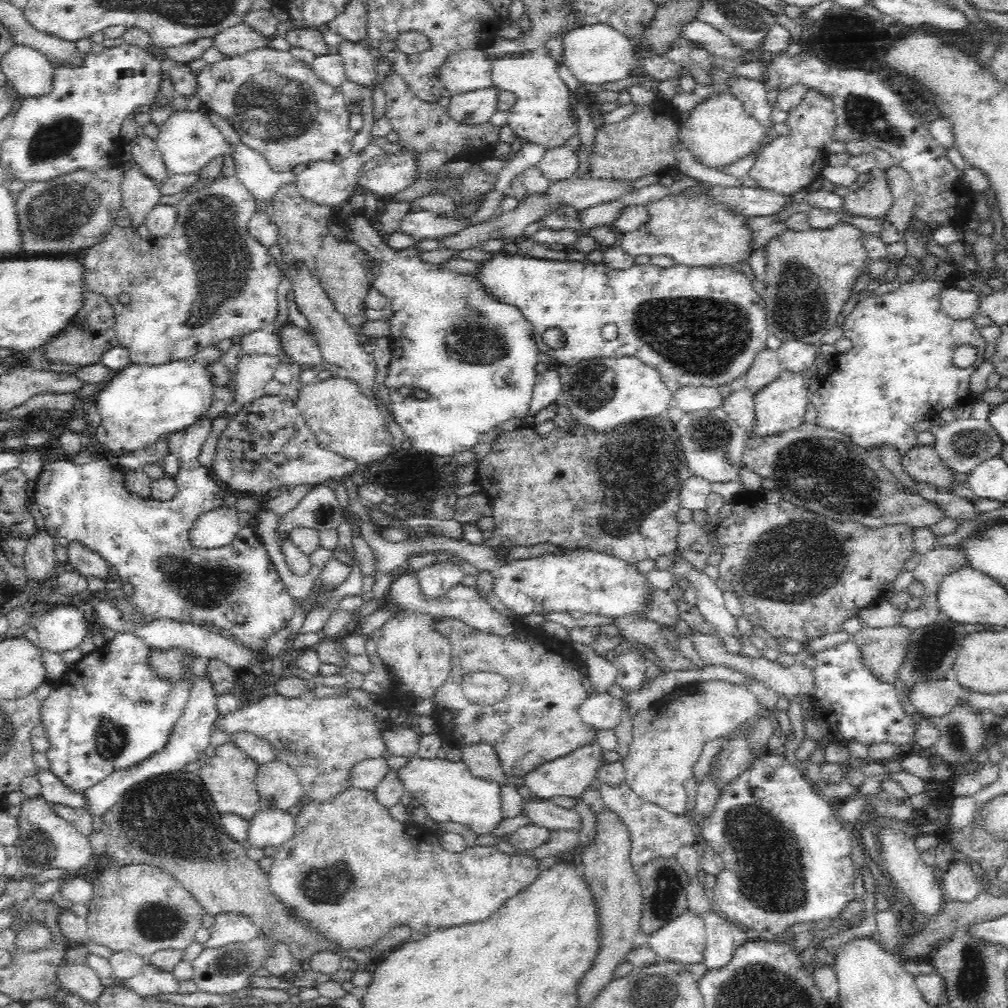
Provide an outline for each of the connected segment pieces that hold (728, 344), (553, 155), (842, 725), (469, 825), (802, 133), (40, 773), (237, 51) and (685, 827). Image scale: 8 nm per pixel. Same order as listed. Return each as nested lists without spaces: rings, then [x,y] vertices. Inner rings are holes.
[[[494,254],[491,261],[482,262],[482,266],[477,274],[484,281],[487,289],[492,292],[494,297],[500,299],[502,302],[518,307],[524,314],[524,317],[529,320],[533,325],[533,338],[538,346],[538,349],[545,352],[552,359],[559,361],[565,366],[575,366],[578,362],[587,360],[587,358],[618,358],[618,356],[636,356],[640,358],[644,365],[654,368],[659,373],[660,379],[664,382],[666,389],[672,393],[674,397],[675,392],[686,387],[704,387],[716,389],[719,386],[733,384],[736,385],[737,381],[742,381],[746,376],[750,366],[752,366],[756,356],[762,351],[767,349],[766,340],[769,337],[767,332],[767,313],[765,310],[766,300],[762,299],[754,289],[752,289],[751,280],[736,271],[724,271],[720,268],[690,268],[680,265],[672,265],[671,267],[662,268],[656,265],[638,265],[634,263],[628,268],[615,268],[606,265],[604,262],[593,263],[588,260],[585,261],[551,261],[537,258],[518,257],[505,257],[504,255]],[[606,324],[616,325],[618,328],[618,338],[612,341],[606,341],[602,338],[602,328]],[[556,328],[565,334],[566,343],[560,349],[550,349],[544,343],[544,332]]]
[[[567,145],[551,148],[544,151],[536,168],[551,183],[566,180],[576,172],[578,166],[578,155],[574,149]]]
[[[850,641],[814,654],[815,688],[810,698],[814,712],[823,718],[837,742],[892,745],[913,743],[916,723],[901,703],[893,683],[880,682],[879,677],[863,663],[858,647]]]
[[[415,756],[400,770],[405,791],[413,795],[414,803],[424,806],[428,815],[436,822],[454,822],[463,825],[476,836],[494,834],[502,814],[502,784],[472,775],[462,760],[453,762],[440,758]]]
[[[809,90],[801,103],[791,110],[786,124],[791,130],[789,135],[780,135],[776,137],[758,156],[755,163],[748,172],[748,176],[758,182],[758,186],[781,192],[786,196],[793,196],[800,189],[807,187],[820,177],[821,169],[826,165],[824,163],[825,155],[821,152],[821,147],[824,143],[830,141],[832,136],[832,128],[834,128],[833,104],[816,90]]]
[[[36,770],[40,785],[42,785],[42,799],[49,804],[56,803],[70,808],[81,810],[82,813],[90,814],[90,801],[86,792],[70,789],[66,782],[54,775],[50,770]]]
[[[240,23],[223,30],[220,34],[211,38],[211,44],[226,57],[244,54],[249,50],[267,46],[264,39],[257,35],[252,27],[246,23]]]
[[[605,783],[601,788],[602,804],[615,820],[628,832],[629,862],[636,874],[642,866],[662,858],[676,858],[682,848],[693,848],[696,834],[692,828],[692,821],[686,813],[670,813],[656,804],[640,799],[625,783],[619,786],[609,786]]]

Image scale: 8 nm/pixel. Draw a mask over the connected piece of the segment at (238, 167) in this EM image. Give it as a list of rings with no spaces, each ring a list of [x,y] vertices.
[[[244,143],[234,145],[233,159],[238,180],[250,191],[259,208],[273,209],[276,193],[286,183],[294,182],[292,172],[276,172],[266,159]]]

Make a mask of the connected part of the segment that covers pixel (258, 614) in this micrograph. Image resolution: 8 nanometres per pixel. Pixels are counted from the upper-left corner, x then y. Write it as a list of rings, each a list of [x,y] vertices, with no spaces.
[[[201,418],[183,431],[157,439],[158,443],[167,445],[170,454],[182,459],[177,490],[168,500],[143,499],[128,492],[122,483],[122,472],[106,457],[96,459],[93,464],[75,465],[61,456],[55,462],[43,465],[35,481],[34,498],[45,527],[55,539],[68,538],[85,544],[116,570],[120,580],[132,586],[132,594],[128,596],[122,592],[112,594],[112,607],[124,618],[134,613],[132,620],[138,617],[140,623],[170,620],[182,625],[210,626],[212,631],[226,632],[234,638],[232,641],[236,645],[250,651],[254,658],[262,658],[268,638],[286,627],[300,604],[293,604],[257,532],[248,532],[248,540],[244,542],[232,541],[214,549],[196,549],[188,540],[188,530],[200,514],[224,505],[226,488],[212,478],[209,468],[199,461],[200,452],[212,432],[212,423],[210,419]]]

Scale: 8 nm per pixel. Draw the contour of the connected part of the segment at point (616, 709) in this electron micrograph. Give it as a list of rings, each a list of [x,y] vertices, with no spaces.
[[[607,692],[590,694],[580,705],[579,715],[587,725],[597,730],[610,730],[618,726],[622,716],[622,699]]]

